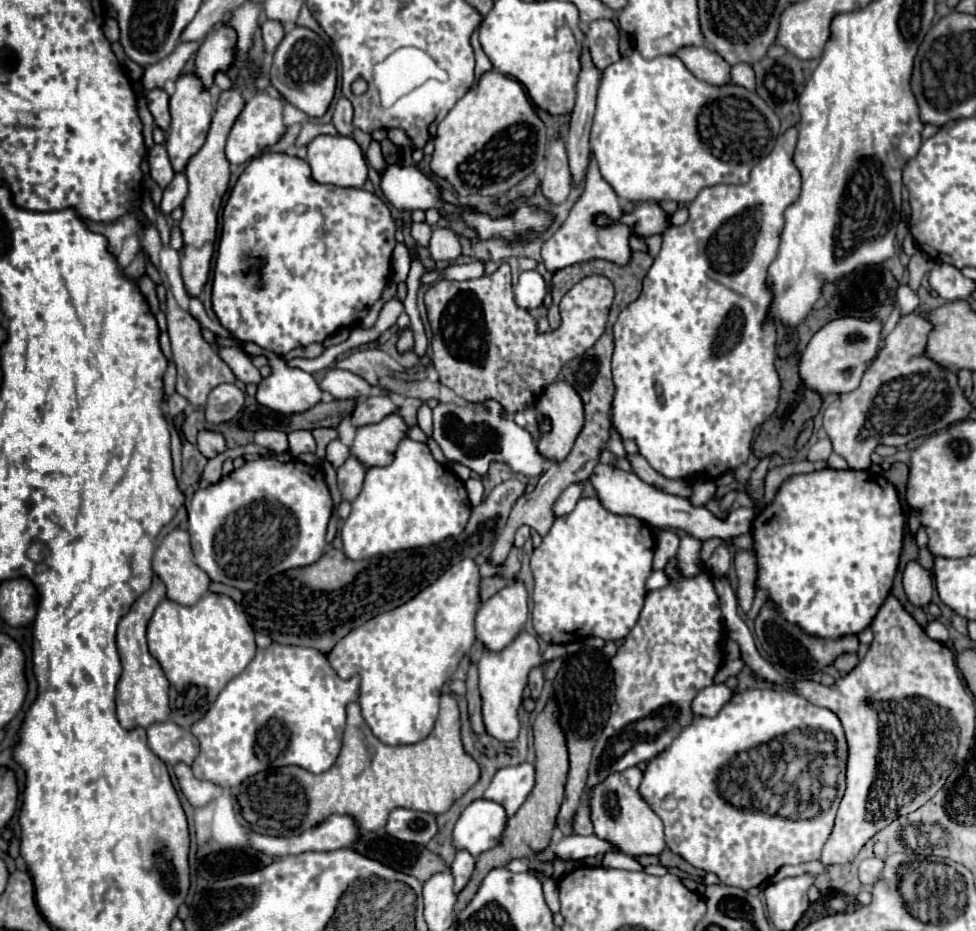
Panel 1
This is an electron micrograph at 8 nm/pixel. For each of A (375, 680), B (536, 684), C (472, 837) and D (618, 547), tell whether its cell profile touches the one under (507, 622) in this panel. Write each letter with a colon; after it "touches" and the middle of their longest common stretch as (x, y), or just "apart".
A: touches (474, 620)
B: apart
C: apart
D: touches (529, 607)

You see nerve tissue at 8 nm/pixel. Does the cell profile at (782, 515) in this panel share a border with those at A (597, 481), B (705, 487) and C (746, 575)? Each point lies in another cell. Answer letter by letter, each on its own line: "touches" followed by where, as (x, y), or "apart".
A: touches (753, 522)
B: apart
C: touches (757, 568)

